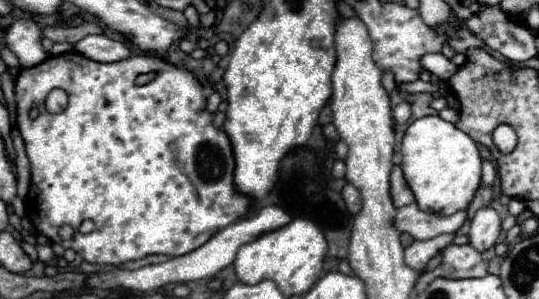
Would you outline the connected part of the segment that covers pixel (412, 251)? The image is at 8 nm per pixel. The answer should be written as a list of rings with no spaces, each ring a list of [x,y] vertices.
[[[439,235],[433,237],[429,241],[413,241],[407,249],[405,249],[405,263],[415,269],[417,273],[421,273],[427,265],[427,261],[437,255],[445,245],[453,243],[455,235]]]

